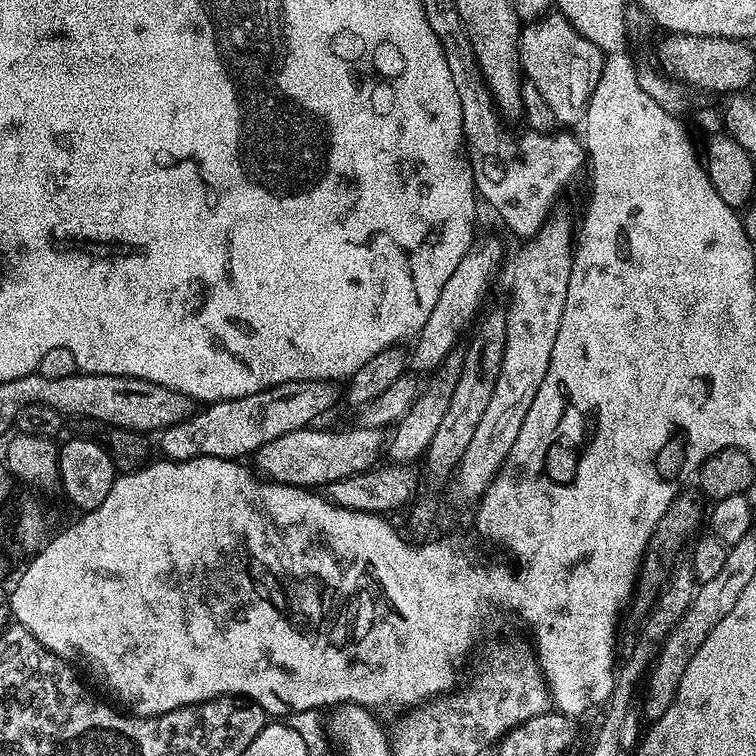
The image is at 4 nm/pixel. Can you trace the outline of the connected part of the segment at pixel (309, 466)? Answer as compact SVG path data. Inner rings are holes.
M316 426L299 428L290 434L282 434L282 438L274 438L274 442L266 442L266 446L262 446L255 452L254 461L256 460L257 468L255 471L274 484L292 484L296 488L316 490L321 486L338 482L342 478L350 478L359 472L367 472L369 468L373 467L377 463L376 455L379 452L381 455L382 452L380 436L382 436L381 429L363 426L352 428L349 432L319 432Z

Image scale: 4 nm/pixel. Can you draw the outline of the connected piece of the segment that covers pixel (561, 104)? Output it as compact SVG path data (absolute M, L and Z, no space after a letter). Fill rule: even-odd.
M549 11L535 22L523 25L520 33L520 66L527 83L538 86L542 98L554 110L557 125L579 125L590 105L602 74L605 54L590 42L559 11Z

